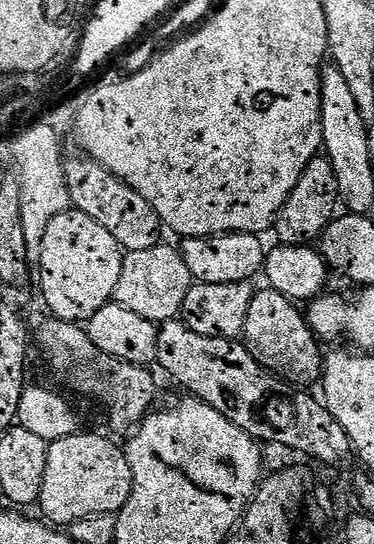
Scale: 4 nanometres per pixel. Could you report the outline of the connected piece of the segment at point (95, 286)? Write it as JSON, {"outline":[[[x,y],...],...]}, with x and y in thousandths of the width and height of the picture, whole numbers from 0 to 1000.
{"outline":[[[182,384],[158,388],[110,430],[110,454],[99,460],[99,489],[110,498],[99,504],[99,518],[110,524],[110,540],[131,568],[123,572],[139,583],[166,585],[171,592],[214,594],[294,553],[324,498],[329,454],[313,447],[307,434],[297,434],[297,426],[286,426],[286,419],[275,419],[275,412],[243,404],[243,397],[219,386]]]}

